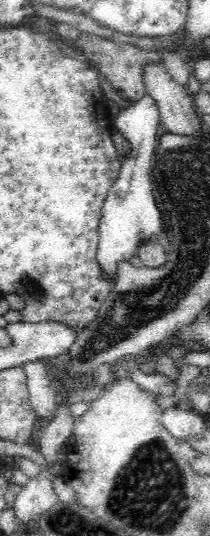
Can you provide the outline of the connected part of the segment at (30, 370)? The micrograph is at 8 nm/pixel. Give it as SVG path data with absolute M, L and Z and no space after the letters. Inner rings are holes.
M39 360L28 361L23 366L32 409L37 415L38 421L43 426L47 426L56 417L60 403L59 393L47 383L43 365L39 363Z

